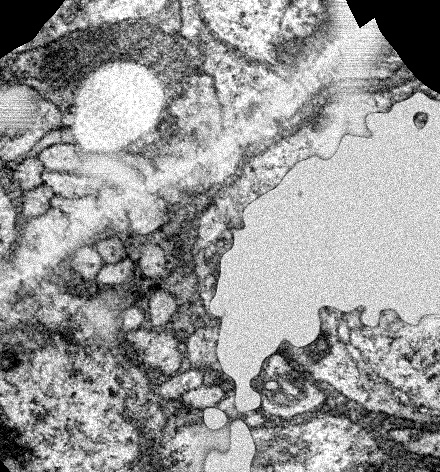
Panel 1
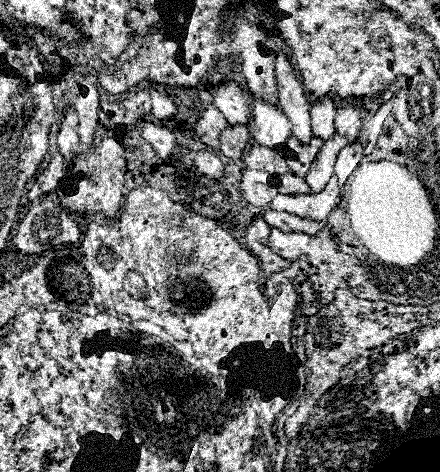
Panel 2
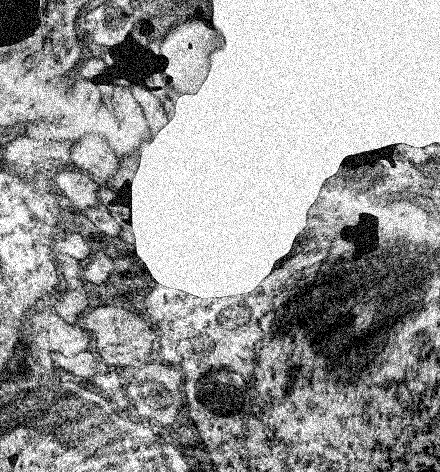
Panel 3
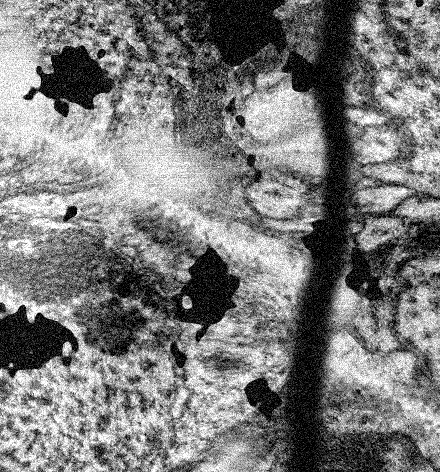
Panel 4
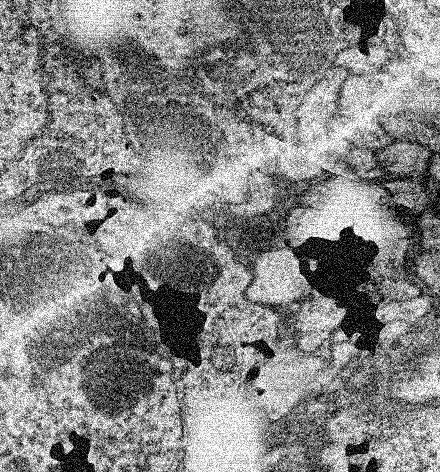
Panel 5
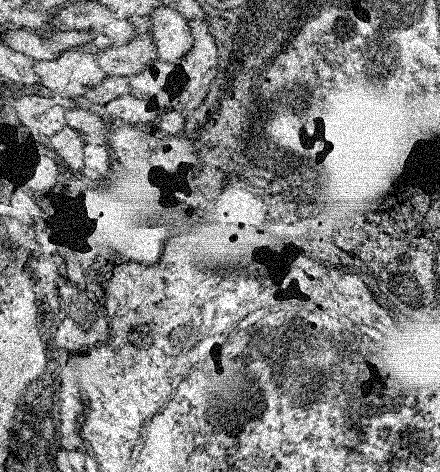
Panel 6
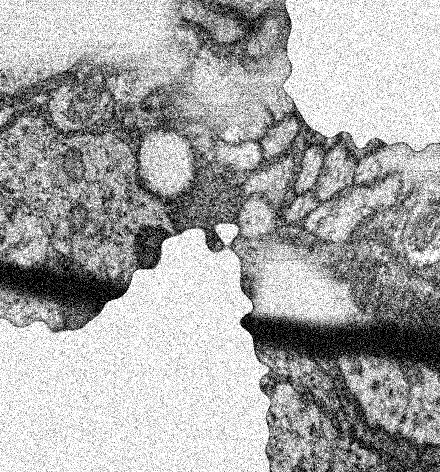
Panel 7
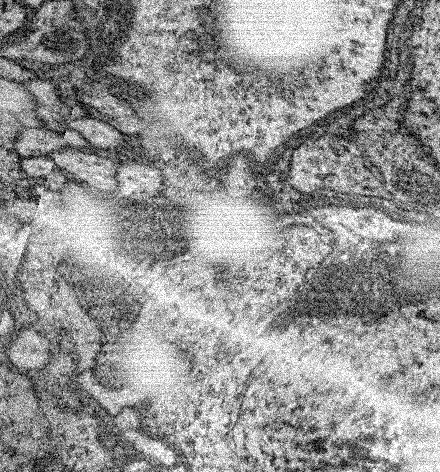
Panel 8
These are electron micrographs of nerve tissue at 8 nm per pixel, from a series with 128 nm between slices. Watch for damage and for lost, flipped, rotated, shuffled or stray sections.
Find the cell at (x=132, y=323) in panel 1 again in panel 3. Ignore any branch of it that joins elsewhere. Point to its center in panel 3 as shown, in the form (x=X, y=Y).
(x=76, y=247)

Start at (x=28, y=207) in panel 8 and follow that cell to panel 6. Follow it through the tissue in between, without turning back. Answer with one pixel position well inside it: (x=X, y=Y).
(x=88, y=125)

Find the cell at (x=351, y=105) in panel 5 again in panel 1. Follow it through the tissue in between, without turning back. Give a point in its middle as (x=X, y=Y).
(x=64, y=185)

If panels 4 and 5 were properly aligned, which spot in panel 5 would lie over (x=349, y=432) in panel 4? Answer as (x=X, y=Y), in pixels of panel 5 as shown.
(x=405, y=409)

